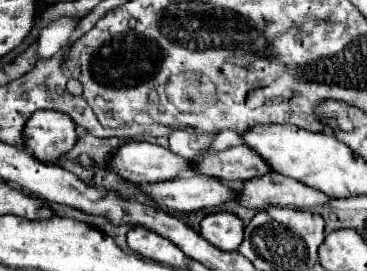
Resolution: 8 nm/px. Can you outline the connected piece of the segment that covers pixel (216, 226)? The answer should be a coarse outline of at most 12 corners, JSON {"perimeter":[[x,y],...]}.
{"perimeter":[[231,212],[201,220],[199,234],[219,250],[237,250],[243,222]]}

